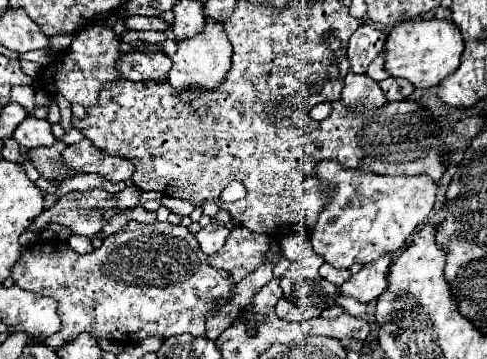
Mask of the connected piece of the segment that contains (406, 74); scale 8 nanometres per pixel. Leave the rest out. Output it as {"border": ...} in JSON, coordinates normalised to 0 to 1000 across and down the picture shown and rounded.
{"border":[[[844,50],[811,67],[799,89],[791,111],[791,195],[803,212],[840,223],[852,245],[885,245],[943,189],[947,150],[951,100],[926,56]]]}

